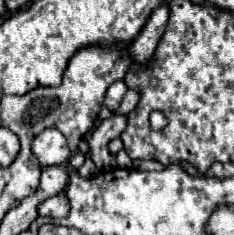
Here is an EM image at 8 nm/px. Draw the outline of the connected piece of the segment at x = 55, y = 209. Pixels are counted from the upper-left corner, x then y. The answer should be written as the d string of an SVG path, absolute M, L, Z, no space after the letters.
M64 192L44 200L44 204L40 204L38 208L40 216L50 216L50 218L66 218L68 212L70 212L70 202L66 198Z

